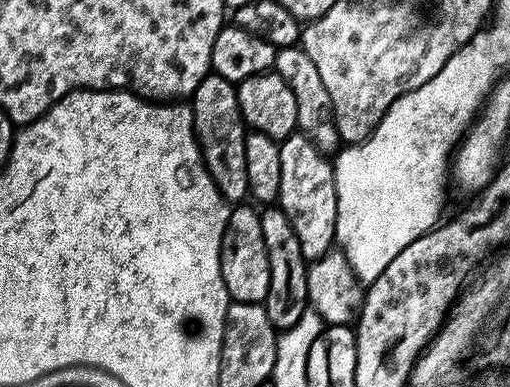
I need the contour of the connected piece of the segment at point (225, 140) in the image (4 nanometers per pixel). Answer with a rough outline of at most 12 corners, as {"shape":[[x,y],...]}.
{"shape":[[211,72],[191,96],[193,132],[226,202],[249,194],[236,85]]}

